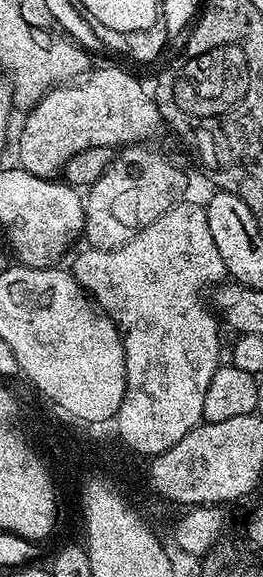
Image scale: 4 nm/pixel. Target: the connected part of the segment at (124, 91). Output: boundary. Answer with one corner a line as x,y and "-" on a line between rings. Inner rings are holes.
119,66
95,68
74,84
56,86
24,118
27,119
19,134
18,165
38,178
62,175
64,164
77,152
85,152
85,148
143,144
161,127
159,109
148,87
146,90

